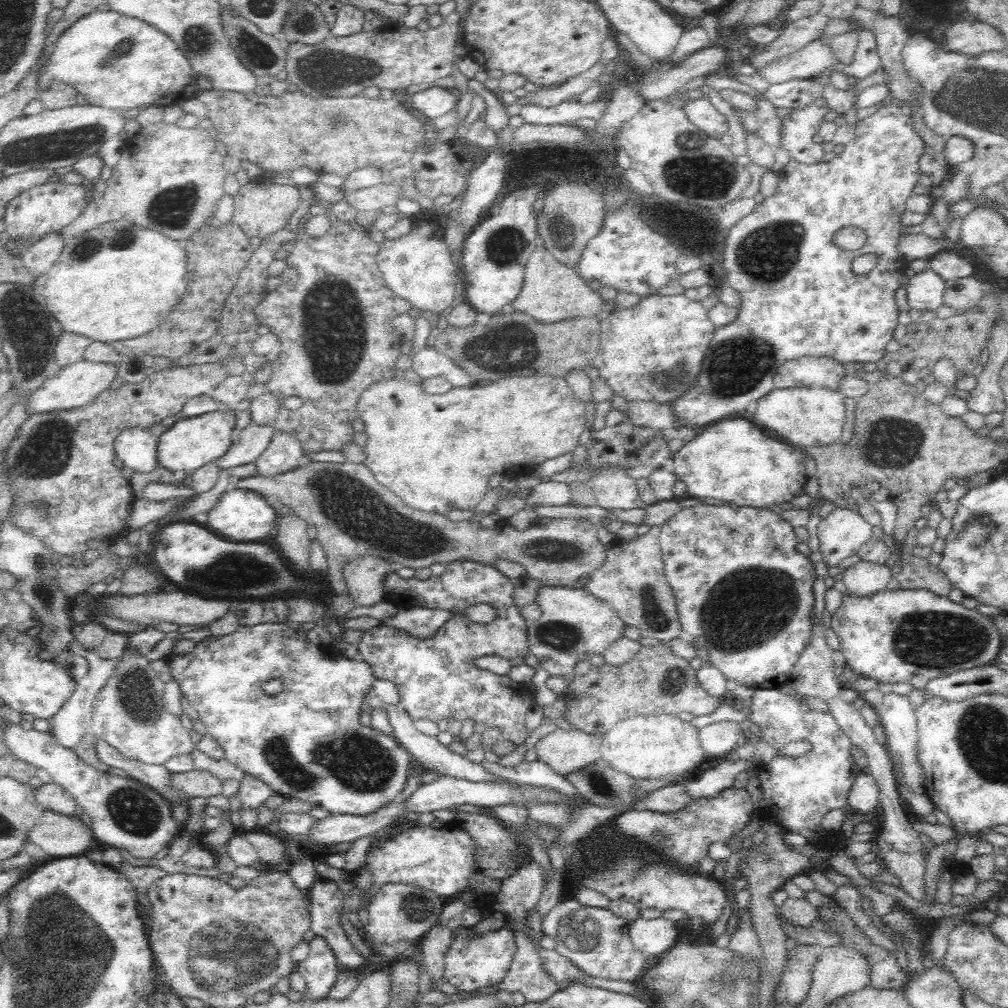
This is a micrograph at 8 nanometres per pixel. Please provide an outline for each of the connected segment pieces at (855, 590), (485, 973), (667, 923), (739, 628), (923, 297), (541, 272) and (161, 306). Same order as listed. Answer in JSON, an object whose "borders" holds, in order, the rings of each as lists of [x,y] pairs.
{"borders":[[[[859,561],[843,571],[845,594],[856,598],[868,598],[877,592],[887,590],[886,584],[893,577],[891,564],[878,566],[869,562]]],[[[466,926],[454,931],[455,942],[445,959],[444,978],[460,991],[475,991],[500,984],[506,976],[516,952],[516,942],[511,931],[496,930],[488,934],[470,934]]],[[[641,917],[631,922],[629,927],[634,947],[646,954],[664,956],[678,943],[678,926],[674,920],[652,918],[644,920]]],[[[704,502],[694,506],[682,507],[676,511],[664,524],[661,524],[659,544],[661,559],[666,580],[670,585],[675,598],[676,612],[680,621],[681,632],[679,637],[704,649],[711,664],[716,667],[727,679],[734,679],[740,685],[746,685],[755,691],[763,689],[779,689],[786,683],[787,674],[796,664],[798,657],[812,642],[812,612],[814,611],[814,582],[817,576],[815,564],[796,549],[798,538],[794,527],[782,515],[752,507],[737,507],[734,505]]],[[[930,269],[914,274],[906,288],[910,308],[937,310],[944,305],[945,280]]],[[[537,234],[538,244],[528,259],[521,291],[512,302],[516,311],[522,311],[536,321],[562,322],[572,318],[596,318],[602,321],[608,314],[616,312],[616,300],[604,300],[598,290],[592,290],[580,275],[557,261]]],[[[126,220],[106,223],[66,241],[58,260],[46,275],[41,300],[66,332],[106,344],[130,340],[154,330],[188,290],[186,242],[176,242],[156,230]]]]}

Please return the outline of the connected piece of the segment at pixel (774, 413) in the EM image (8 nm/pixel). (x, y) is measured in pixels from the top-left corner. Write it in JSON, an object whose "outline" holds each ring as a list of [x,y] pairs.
{"outline":[[[819,386],[774,389],[757,402],[752,421],[762,430],[774,430],[792,447],[818,449],[840,443],[847,417],[845,401],[838,390]]]}

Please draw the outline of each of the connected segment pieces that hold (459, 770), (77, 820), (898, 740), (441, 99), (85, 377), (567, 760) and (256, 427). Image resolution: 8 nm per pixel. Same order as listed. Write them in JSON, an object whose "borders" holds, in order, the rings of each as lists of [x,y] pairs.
{"borders":[[[[387,706],[387,713],[388,718],[390,719],[390,722],[392,723],[392,726],[394,727],[394,731],[396,731],[396,739],[398,739],[398,743],[402,748],[405,748],[408,751],[408,754],[410,757],[412,757],[414,760],[418,760],[422,766],[426,766],[426,768],[430,768],[430,770],[434,770],[435,772],[438,772],[440,775],[444,776],[453,776],[458,777],[470,781],[485,781],[490,780],[493,781],[494,779],[500,779],[495,778],[495,776],[492,776],[491,774],[488,774],[486,770],[483,769],[483,766],[481,763],[473,763],[467,758],[462,757],[462,755],[458,755],[448,749],[446,745],[442,745],[436,740],[436,737],[422,734],[421,732],[418,732],[416,730],[416,727],[413,725],[413,720],[409,717],[409,714],[405,711],[405,709],[401,706]]],[[[45,810],[30,829],[28,840],[40,846],[47,856],[74,857],[92,846],[93,832],[79,816]]],[[[892,691],[883,696],[882,706],[876,711],[885,732],[884,744],[890,758],[901,757],[909,788],[917,794],[924,794],[924,775],[916,752],[917,718],[909,698]]],[[[431,86],[415,92],[408,105],[428,123],[435,116],[452,111],[457,101],[455,91],[440,86]]],[[[82,359],[64,368],[60,372],[48,378],[44,384],[36,390],[29,405],[29,414],[34,412],[52,412],[52,410],[74,410],[85,406],[101,394],[103,390],[110,389],[114,378],[117,377],[119,363],[114,361],[98,362]]],[[[558,727],[539,738],[534,751],[537,760],[564,776],[601,758],[599,735]]],[[[250,424],[238,434],[228,453],[216,461],[216,466],[223,472],[254,463],[270,447],[276,434],[273,424]]]]}

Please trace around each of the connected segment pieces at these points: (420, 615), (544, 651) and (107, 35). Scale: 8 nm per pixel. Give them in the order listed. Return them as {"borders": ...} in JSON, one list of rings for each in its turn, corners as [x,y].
{"borders":[[[[416,606],[410,609],[399,608],[395,616],[384,619],[380,625],[401,630],[416,640],[428,640],[446,624],[448,617],[446,611]]],[[[542,585],[536,590],[534,603],[541,610],[541,617],[537,620],[525,620],[526,638],[528,639],[529,654],[539,658],[540,664],[549,675],[572,676],[573,666],[579,660],[590,658],[593,654],[601,652],[622,635],[625,624],[617,615],[617,612],[607,603],[590,594],[585,588],[579,585],[574,587],[557,587]]],[[[112,10],[88,13],[72,24],[56,42],[45,72],[48,77],[72,84],[88,104],[122,112],[130,108],[178,105],[200,93],[190,60],[172,38],[150,23]]]]}

